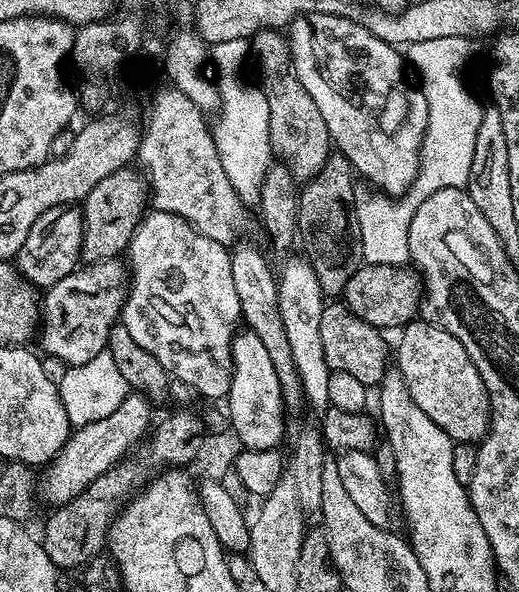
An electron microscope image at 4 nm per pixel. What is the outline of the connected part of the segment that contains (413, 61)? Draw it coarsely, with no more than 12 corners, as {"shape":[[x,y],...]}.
{"shape":[[470,39],[407,47],[427,128],[415,180],[397,197],[355,194],[359,254],[405,266],[411,216],[468,187],[482,103],[461,73]]}

